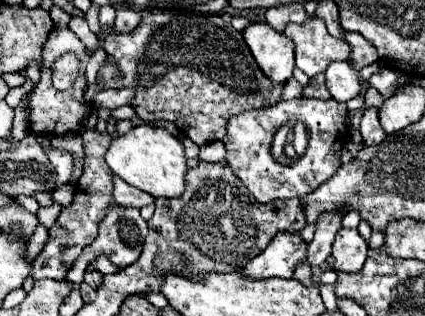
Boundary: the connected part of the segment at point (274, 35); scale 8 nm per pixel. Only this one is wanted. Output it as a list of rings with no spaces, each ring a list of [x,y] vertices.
[[[252,22],[244,32],[242,32],[250,52],[254,54],[256,62],[262,66],[264,74],[268,74],[268,78],[272,78],[272,82],[286,82],[292,76],[294,70],[294,42],[290,38],[286,38],[282,32],[272,30],[272,26],[268,26],[268,22]]]

